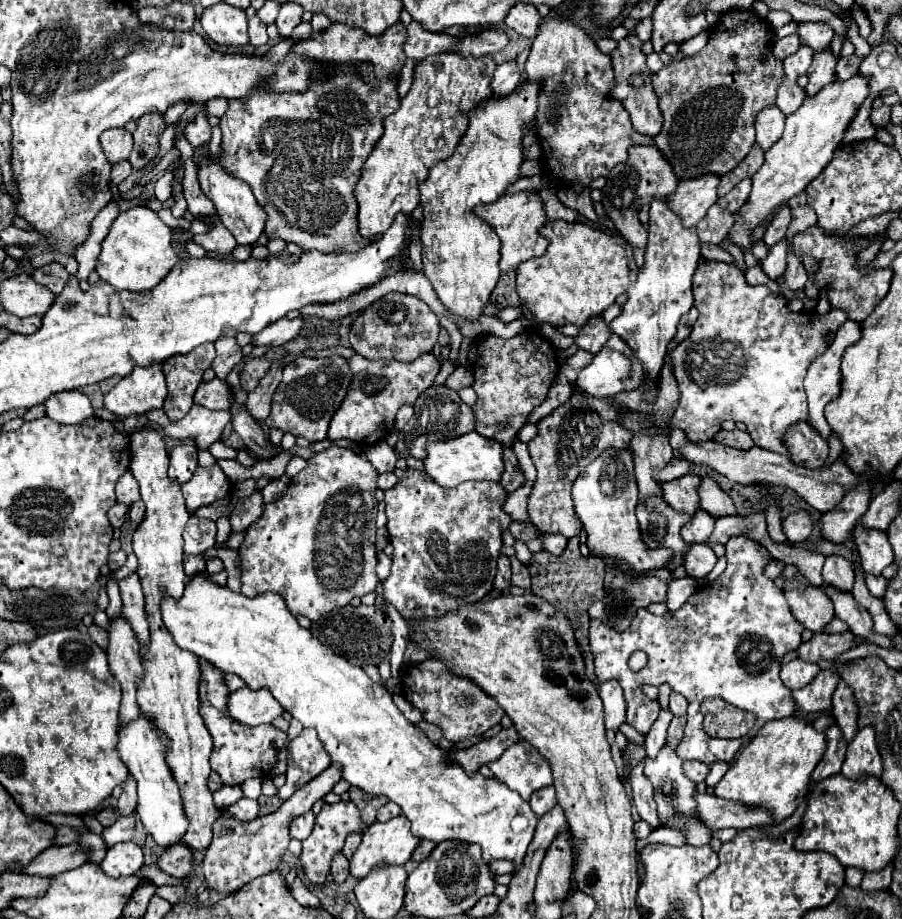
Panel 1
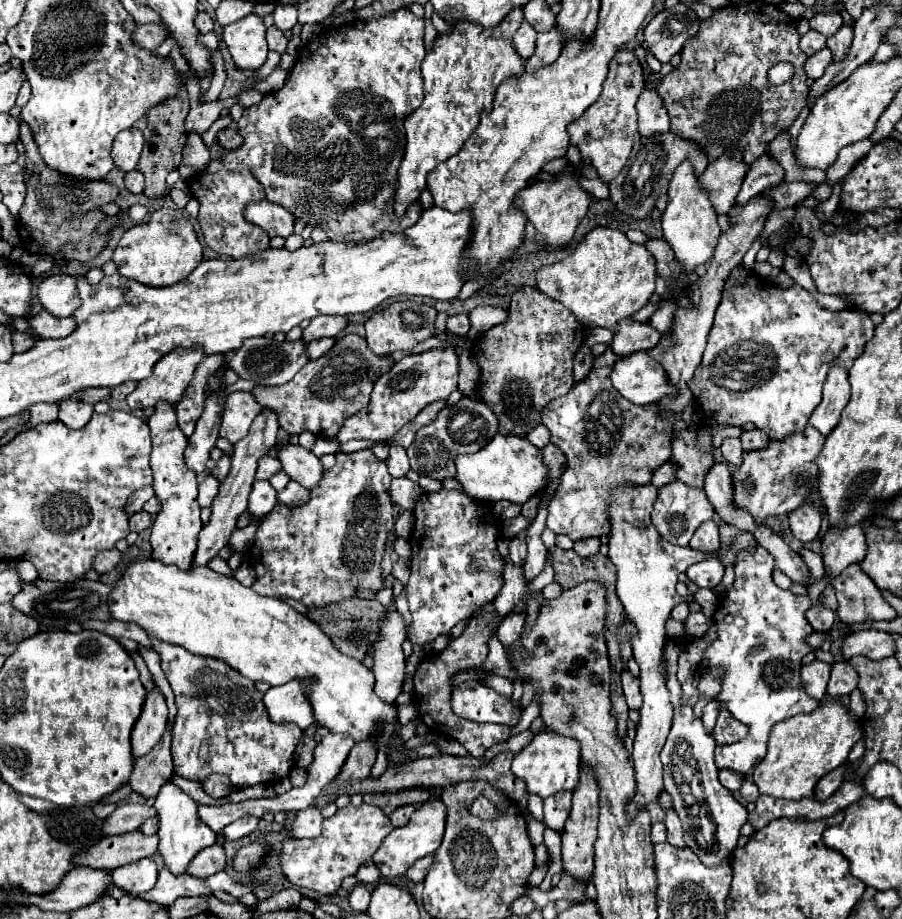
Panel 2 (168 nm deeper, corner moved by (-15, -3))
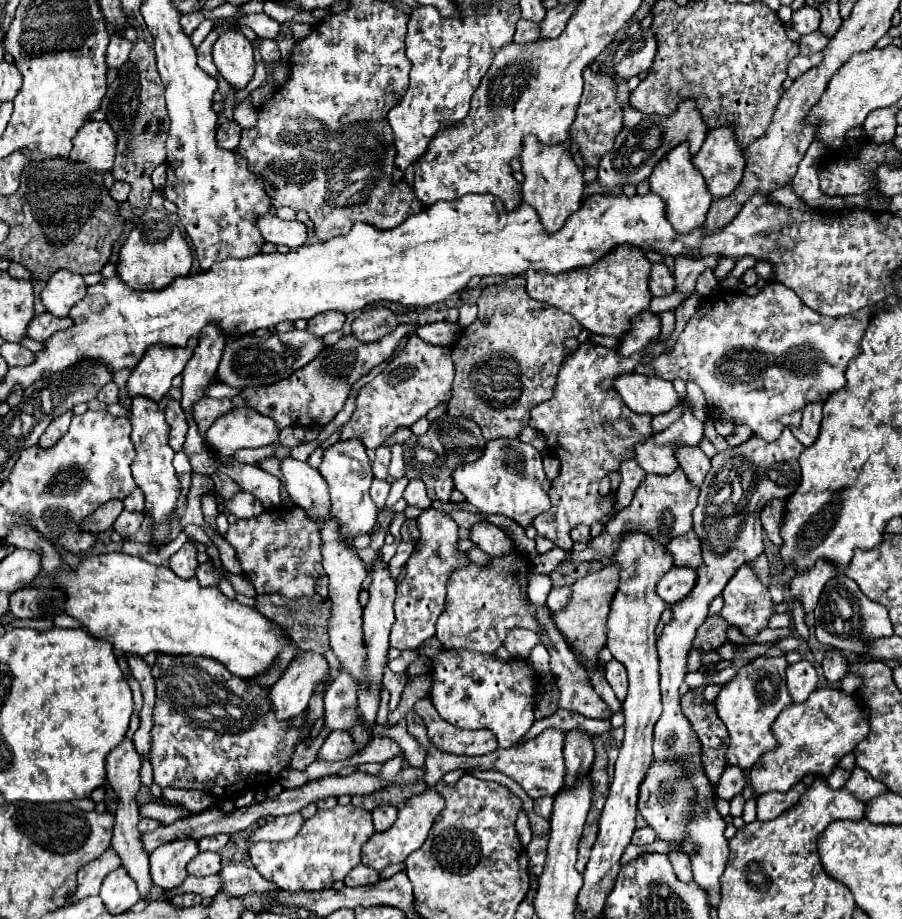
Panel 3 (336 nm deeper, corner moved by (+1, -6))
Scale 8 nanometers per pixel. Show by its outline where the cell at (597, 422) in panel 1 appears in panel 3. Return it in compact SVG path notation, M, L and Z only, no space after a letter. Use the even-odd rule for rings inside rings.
M586 340L572 356L564 358L554 396L530 412L530 426L544 436L548 452L560 460L560 474L552 480L552 506L542 516L536 516L532 526L540 536L550 538L566 552L572 550L572 528L578 524L592 526L614 512L616 494L608 492L602 496L598 492L600 480L610 472L620 472L620 464L636 456L634 446L652 436L652 416L636 414L624 402L618 418L612 418L610 414L610 408L616 408L620 400L612 388L612 380L622 372L634 372L642 356L642 352L636 352L626 360L612 348L604 348Z

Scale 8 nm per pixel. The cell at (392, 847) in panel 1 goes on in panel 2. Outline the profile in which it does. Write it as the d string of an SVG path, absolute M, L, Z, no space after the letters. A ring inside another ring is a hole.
M432 797L430 801L426 801L424 805L420 805L410 823L404 825L404 827L398 827L394 829L380 845L380 849L374 853L372 861L374 865L380 869L382 877L386 879L396 879L396 877L402 877L408 867L418 861L420 857L426 857L426 855L432 855L440 843L442 843L442 835L444 835L444 825L446 825L446 805L442 803L440 797Z

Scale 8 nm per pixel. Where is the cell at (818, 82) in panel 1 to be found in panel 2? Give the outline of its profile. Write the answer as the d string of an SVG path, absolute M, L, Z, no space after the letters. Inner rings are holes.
M842 25L838 29L838 33L828 37L828 49L834 55L834 61L840 61L840 57L844 57L844 53L848 53L850 43L852 43L852 27L848 27L848 25Z

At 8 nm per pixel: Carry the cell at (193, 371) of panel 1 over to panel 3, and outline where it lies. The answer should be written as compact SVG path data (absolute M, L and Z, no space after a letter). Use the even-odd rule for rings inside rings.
M168 400L164 414L166 414L166 422L170 426L170 446L174 452L180 452L182 444L186 440L186 432L188 432L188 422L186 422L184 410L180 408L180 402Z

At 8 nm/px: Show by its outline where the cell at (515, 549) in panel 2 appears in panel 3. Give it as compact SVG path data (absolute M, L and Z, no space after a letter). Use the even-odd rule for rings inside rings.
M480 522L480 524L472 526L470 540L474 540L476 546L482 548L486 554L496 556L496 558L512 552L512 544L514 544L504 530L500 530L498 526L494 526L490 522Z

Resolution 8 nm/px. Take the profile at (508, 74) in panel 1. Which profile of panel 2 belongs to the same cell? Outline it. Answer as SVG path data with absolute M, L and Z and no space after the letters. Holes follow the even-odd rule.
M554 25L546 33L538 33L536 53L526 61L526 71L532 71L532 69L538 69L540 65L548 65L556 61L556 57L562 51L562 43L564 43L564 35L560 33L558 25Z

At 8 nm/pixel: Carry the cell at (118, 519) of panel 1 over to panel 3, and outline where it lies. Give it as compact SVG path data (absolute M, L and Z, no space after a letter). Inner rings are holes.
M124 510L120 516L118 516L118 520L114 522L114 530L120 534L120 536L132 536L132 534L136 534L136 530L140 528L140 524L142 524L142 520L144 520L144 514L142 512L128 512L128 510Z

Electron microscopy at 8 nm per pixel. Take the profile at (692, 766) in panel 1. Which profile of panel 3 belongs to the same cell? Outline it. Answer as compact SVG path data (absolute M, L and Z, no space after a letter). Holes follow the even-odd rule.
M728 766L724 776L720 776L720 784L716 784L716 796L730 800L732 796L742 792L744 784L746 784L744 770L738 768L738 766Z

